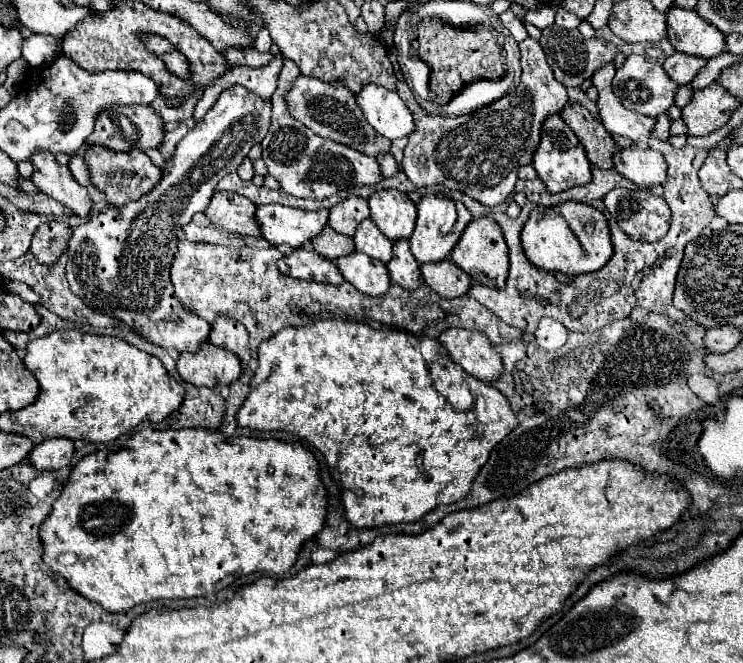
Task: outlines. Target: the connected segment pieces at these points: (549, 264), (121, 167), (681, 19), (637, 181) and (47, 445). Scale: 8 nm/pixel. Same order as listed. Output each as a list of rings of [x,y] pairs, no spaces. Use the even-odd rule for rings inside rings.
[[[566,201],[566,203],[560,203],[556,207],[534,207],[534,211],[530,213],[524,229],[522,229],[522,247],[526,251],[526,257],[540,269],[544,271],[562,271],[566,275],[580,275],[580,273],[594,273],[598,269],[602,269],[612,253],[614,253],[614,245],[610,241],[610,229],[608,229],[608,221],[604,217],[602,211],[598,211],[596,207],[592,205],[586,205],[586,203],[580,203],[580,201]],[[554,213],[554,215],[560,215],[572,235],[570,235],[570,247],[568,243],[564,245],[566,249],[560,249],[558,247],[558,241],[554,241],[554,247],[552,247],[552,241],[550,241],[550,247],[548,247],[548,237],[546,237],[546,247],[544,247],[544,233],[546,233],[546,217]]]
[[[90,145],[84,151],[84,161],[90,171],[90,181],[92,185],[102,191],[112,207],[124,207],[124,203],[140,199],[140,195],[146,195],[160,183],[162,179],[162,169],[158,169],[144,151],[130,151],[130,153],[116,153],[100,145]]]
[[[672,7],[668,11],[668,39],[680,53],[712,59],[726,53],[726,37],[710,23],[704,23],[696,11]]]
[[[618,149],[614,155],[614,169],[630,179],[640,189],[652,189],[668,179],[666,161],[662,153],[654,149]]]
[[[46,439],[30,451],[28,463],[38,471],[56,471],[70,463],[72,453],[74,443],[70,439]]]

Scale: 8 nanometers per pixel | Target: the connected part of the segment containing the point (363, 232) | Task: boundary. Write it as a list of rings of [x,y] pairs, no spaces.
[[[364,219],[354,235],[356,251],[366,253],[372,259],[378,259],[382,263],[388,263],[392,259],[392,243],[386,239],[386,235],[376,227],[372,219]]]

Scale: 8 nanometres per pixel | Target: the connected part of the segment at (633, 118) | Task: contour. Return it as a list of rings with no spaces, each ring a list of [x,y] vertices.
[[[614,61],[606,63],[606,67],[600,67],[600,71],[596,75],[592,75],[592,83],[598,89],[598,111],[600,111],[600,121],[602,125],[620,137],[628,137],[632,141],[642,141],[648,139],[648,133],[654,125],[654,117],[646,117],[634,111],[628,111],[626,107],[622,107],[622,103],[612,95],[610,89],[610,81],[616,73]]]

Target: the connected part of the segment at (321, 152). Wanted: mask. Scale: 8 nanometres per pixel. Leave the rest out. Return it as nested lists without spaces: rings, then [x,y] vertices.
[[[284,59],[284,67],[278,79],[278,89],[272,95],[274,109],[272,109],[270,131],[262,141],[262,159],[268,167],[268,173],[280,183],[282,191],[294,197],[306,197],[306,199],[328,199],[336,191],[344,191],[350,187],[366,187],[366,185],[372,187],[380,183],[384,177],[374,157],[368,157],[342,143],[322,139],[302,123],[292,119],[292,115],[288,115],[286,93],[290,91],[292,83],[298,77],[300,77],[300,71],[296,63],[290,59]]]

